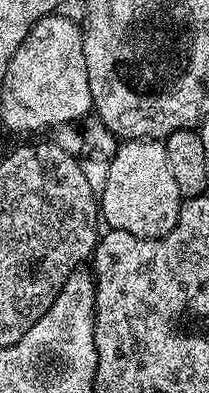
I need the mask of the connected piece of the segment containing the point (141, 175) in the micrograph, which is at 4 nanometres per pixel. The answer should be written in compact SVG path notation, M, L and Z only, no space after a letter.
M126 140L118 143L115 154L108 157L109 169L105 172L105 185L99 188L99 216L106 225L115 230L127 230L127 234L135 234L144 240L154 240L165 236L175 226L179 218L179 210L183 197L179 194L179 186L171 174L171 166L167 166L167 150L159 140Z

